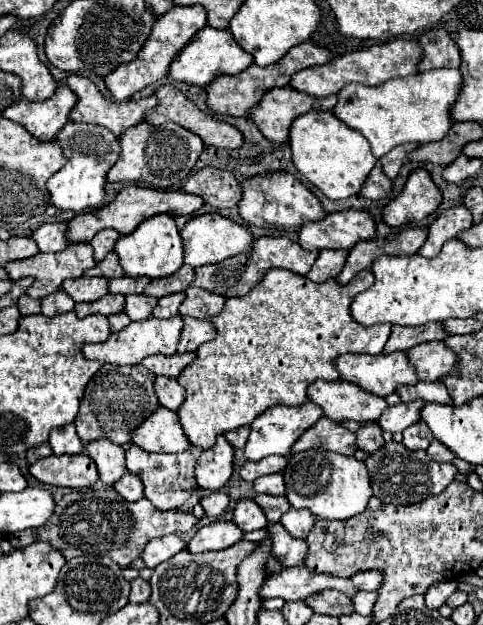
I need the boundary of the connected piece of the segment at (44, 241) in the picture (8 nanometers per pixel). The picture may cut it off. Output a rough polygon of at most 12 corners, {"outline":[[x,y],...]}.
{"outline":[[65,222],[43,224],[31,232],[41,252],[67,246]]}

